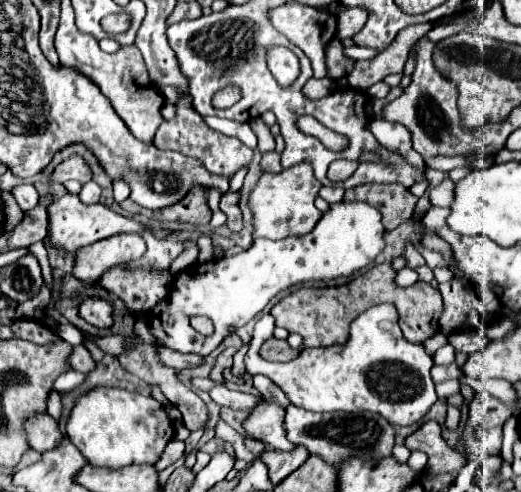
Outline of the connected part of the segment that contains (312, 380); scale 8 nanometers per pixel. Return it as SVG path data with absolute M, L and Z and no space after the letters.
M378 304L362 312L350 328L350 340L344 346L312 348L288 362L266 362L260 356L260 346L268 334L274 332L274 318L264 314L254 328L248 352L244 356L246 370L256 376L264 374L276 382L290 402L298 408L312 412L378 412L396 426L410 426L426 416L436 402L434 384L430 378L432 358L422 344L410 344L404 340L398 324L398 310L394 304Z

